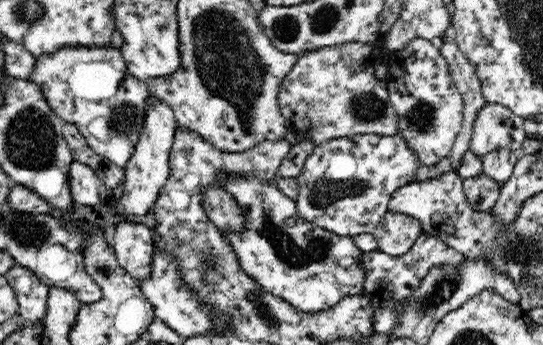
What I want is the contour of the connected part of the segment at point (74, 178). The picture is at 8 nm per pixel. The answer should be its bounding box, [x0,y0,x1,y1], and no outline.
[68,160,107,206]

